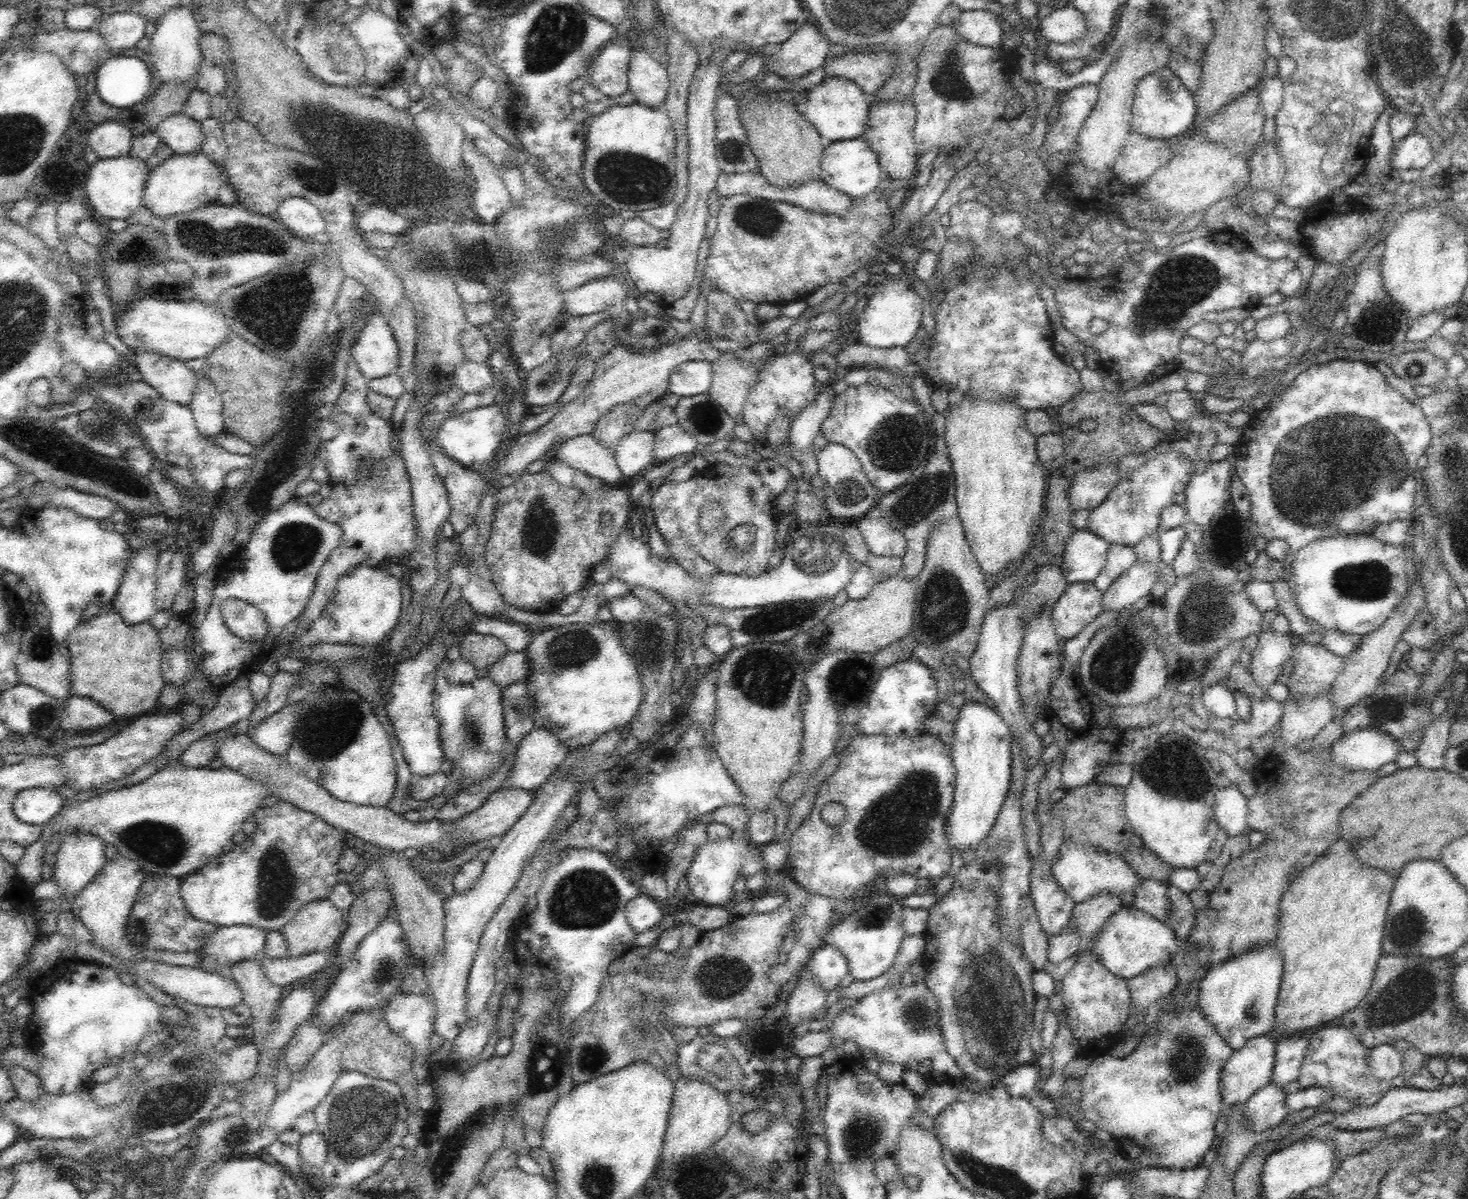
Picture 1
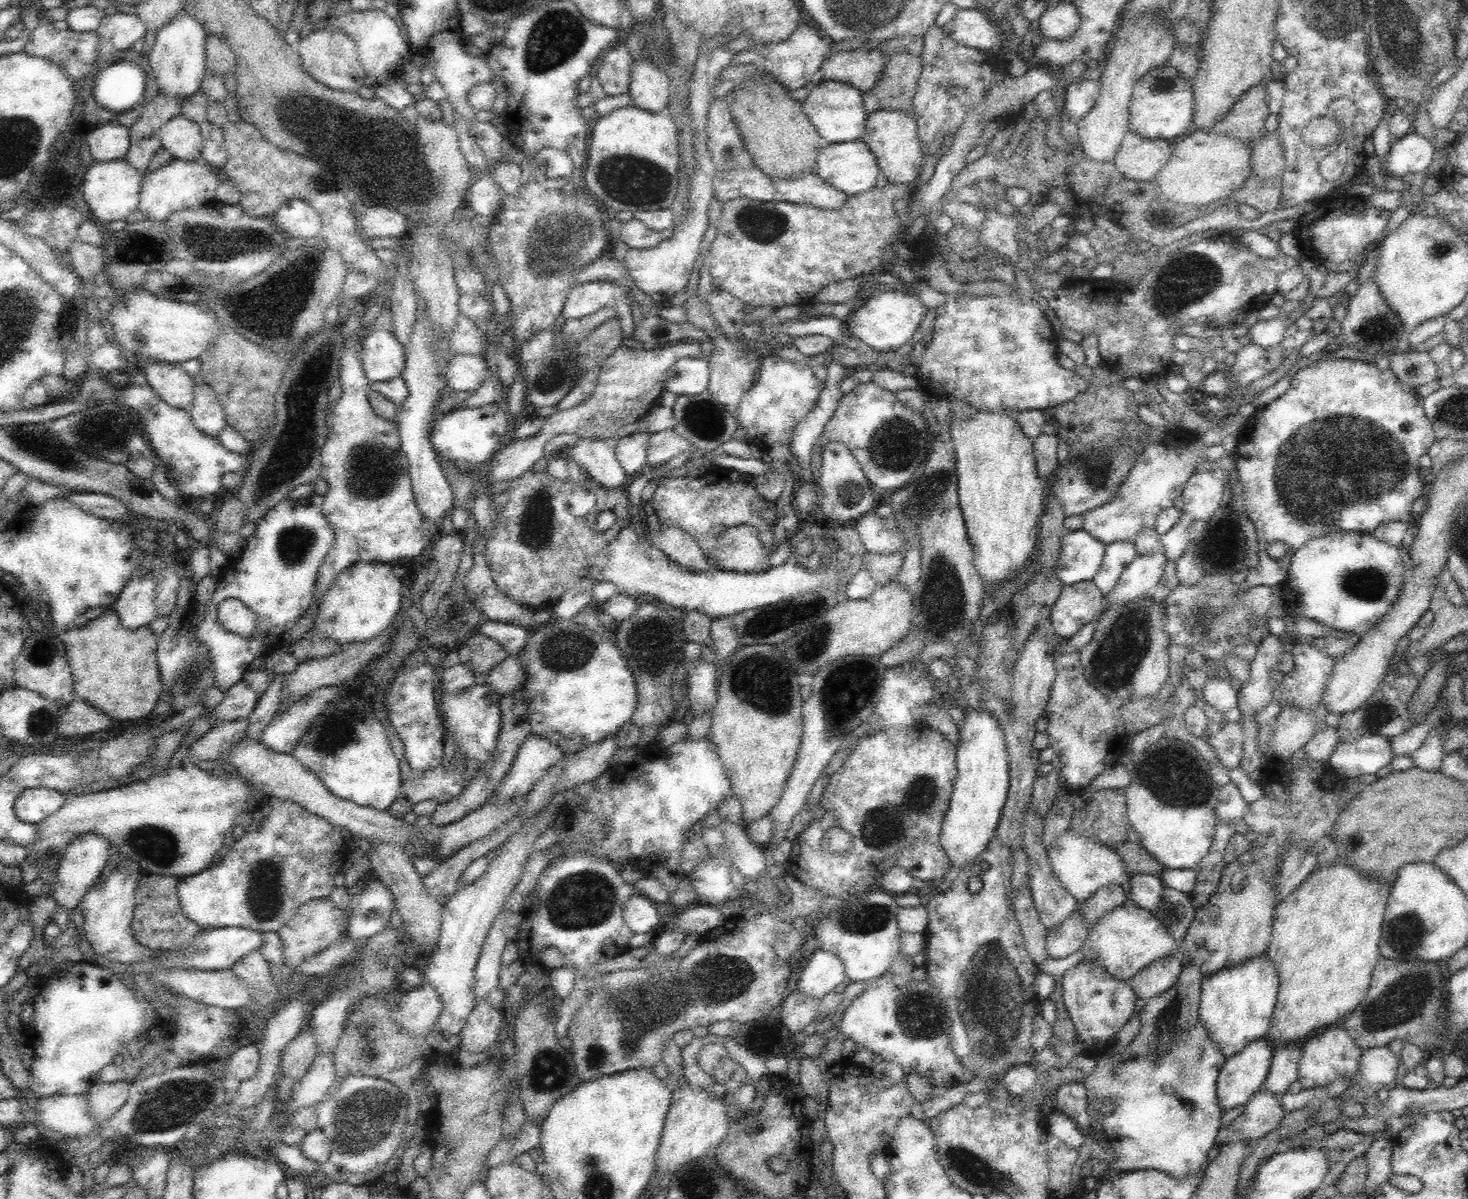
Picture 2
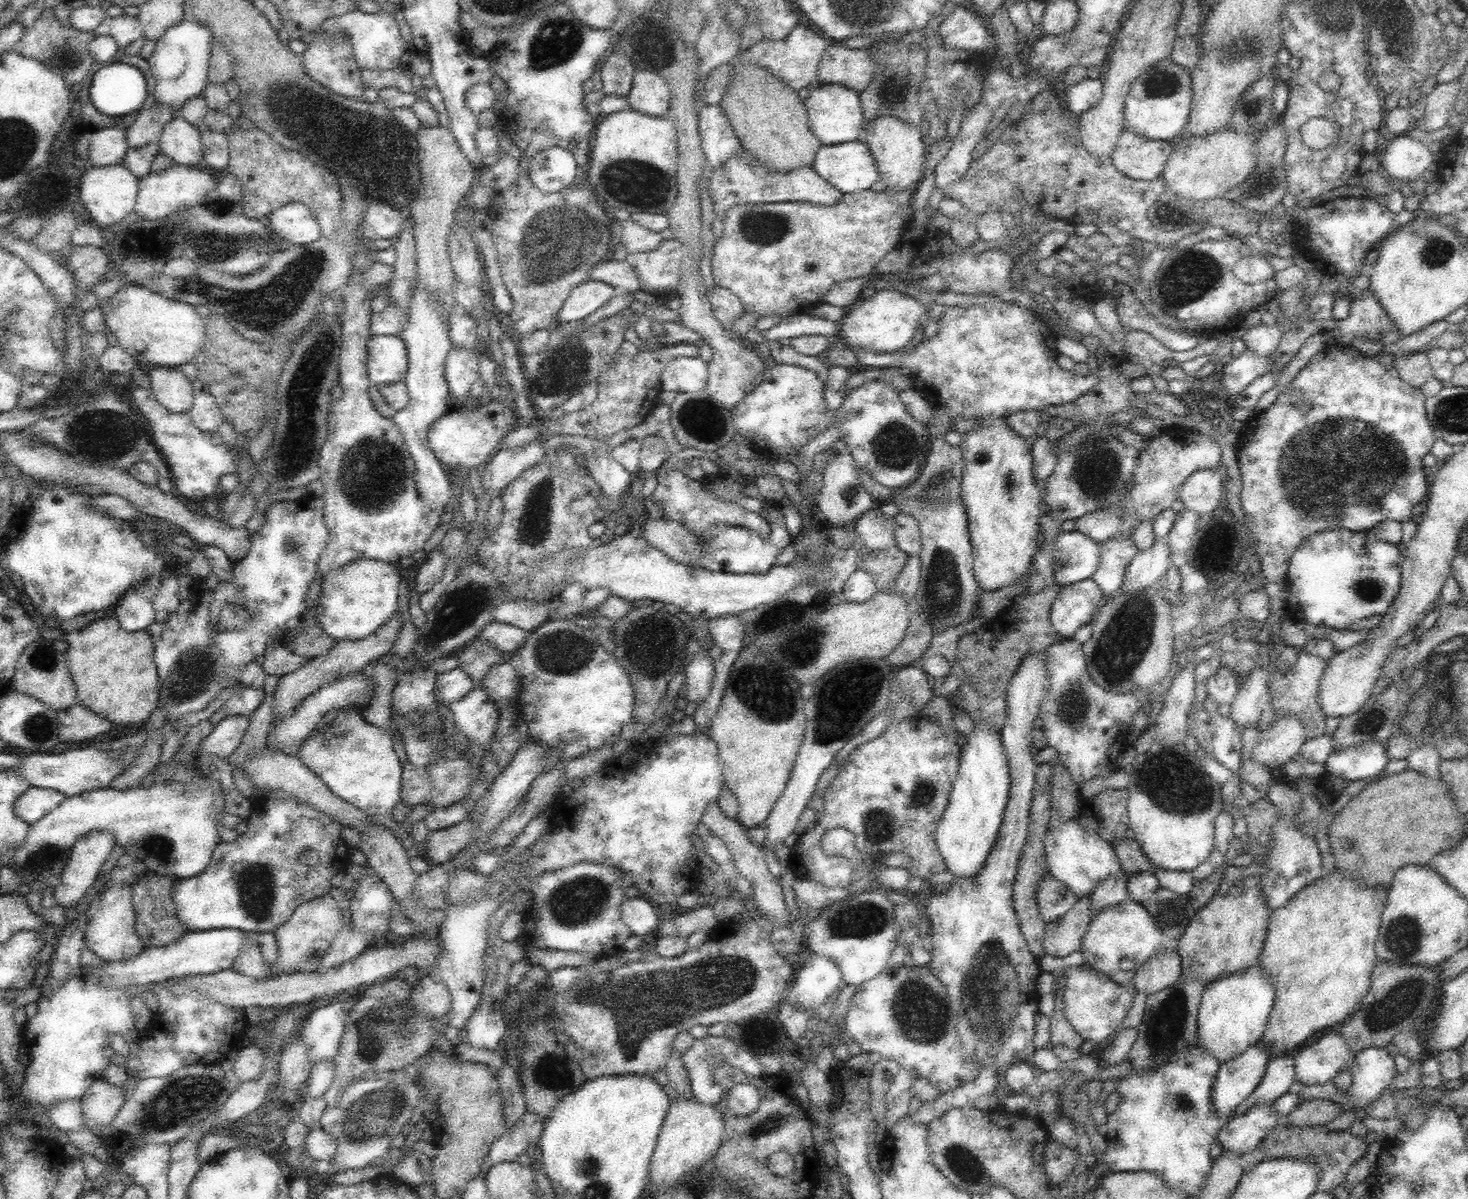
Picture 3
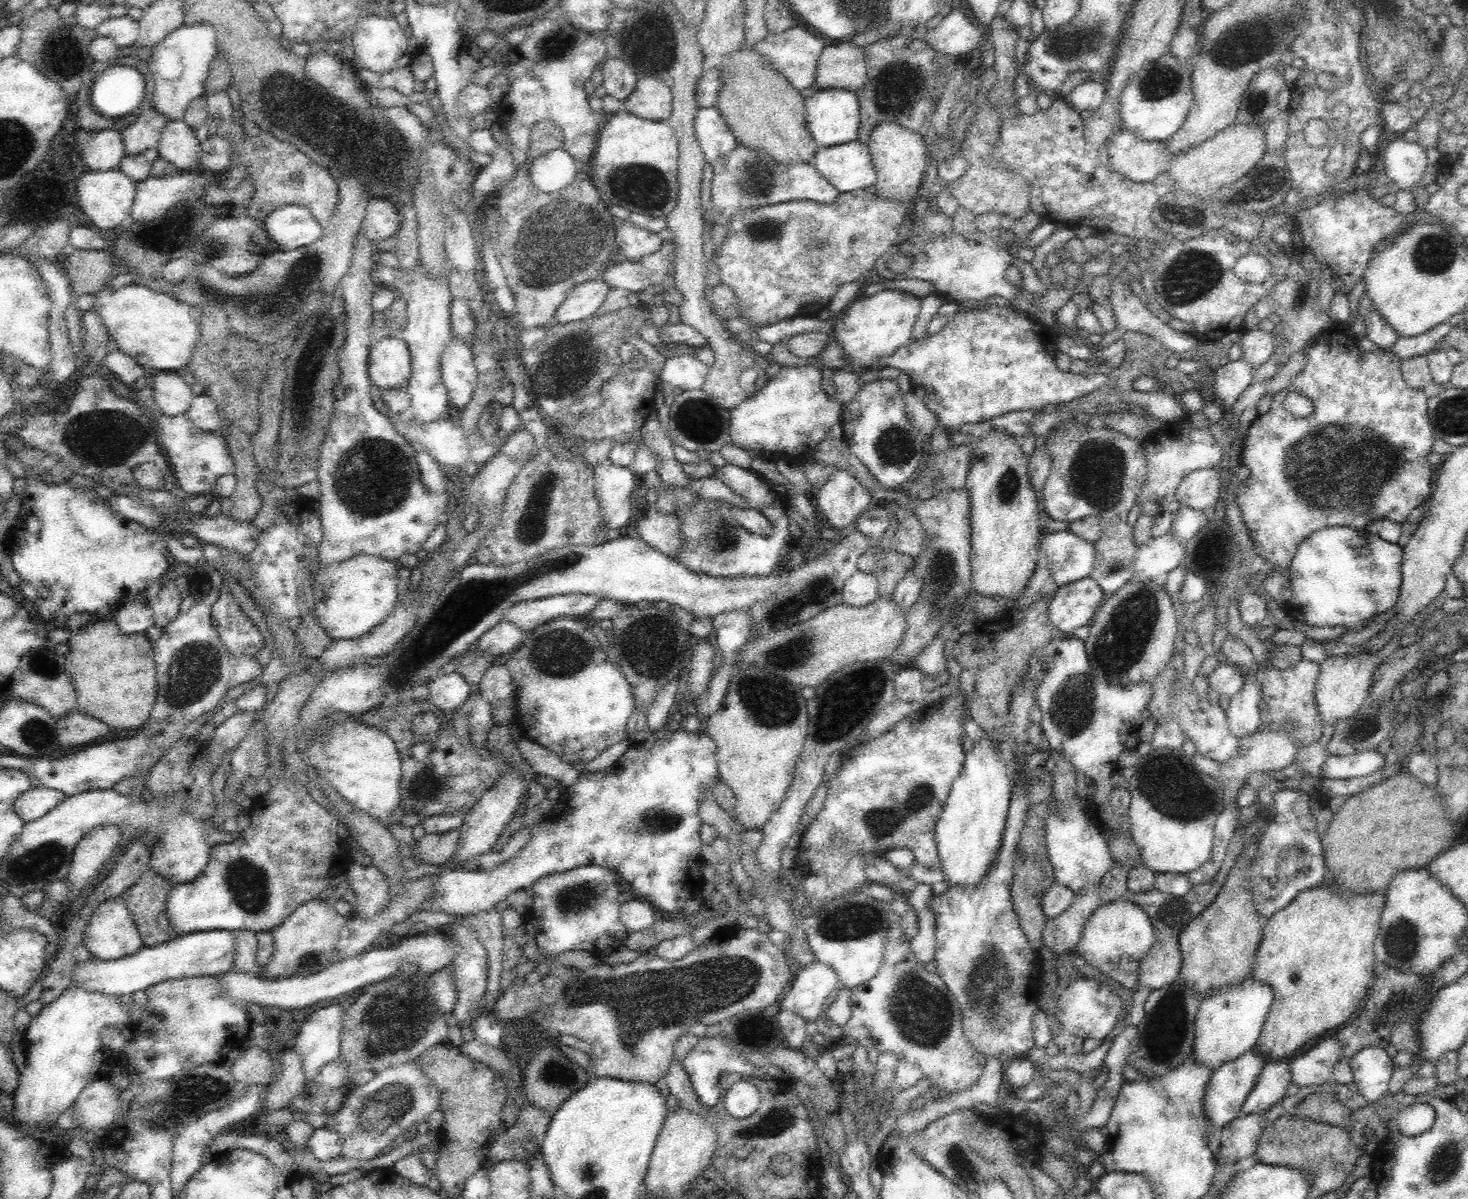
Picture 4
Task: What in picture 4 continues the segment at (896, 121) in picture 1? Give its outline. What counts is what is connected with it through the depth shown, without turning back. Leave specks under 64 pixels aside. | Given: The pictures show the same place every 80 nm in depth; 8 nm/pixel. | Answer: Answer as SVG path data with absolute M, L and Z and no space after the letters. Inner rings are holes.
M882 123L871 132L866 146L876 171L876 195L886 200L909 201L920 197L926 170L929 164L929 153L923 135L896 123Z

